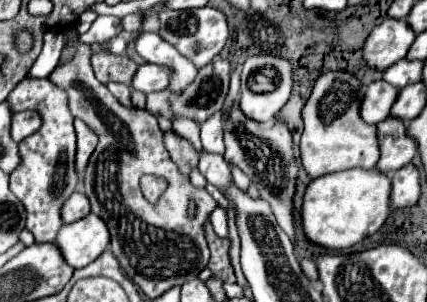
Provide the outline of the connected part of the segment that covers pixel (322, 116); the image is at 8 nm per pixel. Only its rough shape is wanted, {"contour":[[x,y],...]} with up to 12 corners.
{"contour":[[355,73],[319,75],[303,107],[311,177],[379,161]]}

